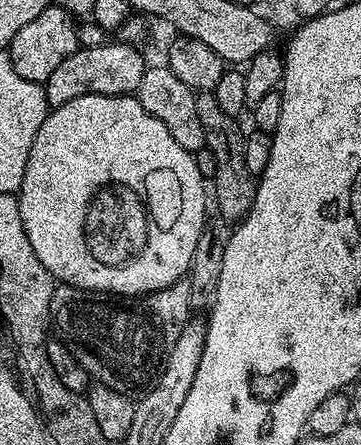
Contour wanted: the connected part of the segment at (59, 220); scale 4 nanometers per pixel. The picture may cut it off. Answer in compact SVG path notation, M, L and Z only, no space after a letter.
M86 95L48 112L29 150L24 181L21 182L17 196L29 245L33 245L33 253L37 253L41 265L49 269L56 281L69 287L80 287L83 291L102 291L112 297L138 297L165 289L190 272L194 250L205 230L203 222L207 219L207 203L209 207L209 191L203 186L205 180L197 169L194 154L181 149L181 145L173 141L169 129L165 129L157 117L145 113L138 99L131 95Z

